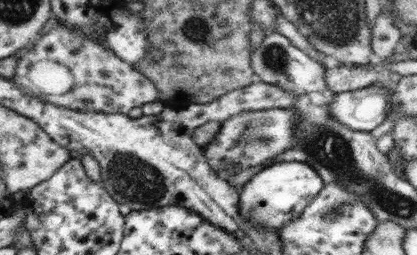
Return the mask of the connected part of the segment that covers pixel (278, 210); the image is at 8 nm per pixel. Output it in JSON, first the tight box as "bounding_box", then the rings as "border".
{"bounding_box":[239,162,324,232],"border":[[[279,162],[260,170],[239,192],[241,215],[265,229],[278,232],[285,223],[298,219],[305,207],[319,194],[324,182],[317,171],[304,162]]]}

